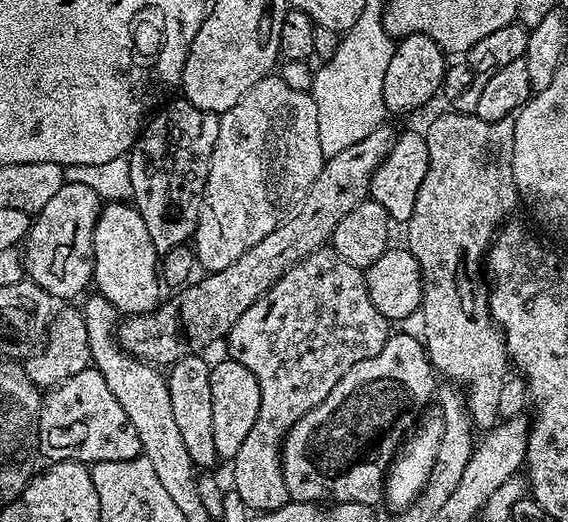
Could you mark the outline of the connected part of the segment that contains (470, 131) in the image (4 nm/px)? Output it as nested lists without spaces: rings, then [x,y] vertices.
[[[447,110],[444,116],[437,117],[425,128],[429,146],[429,170],[425,170],[425,182],[421,182],[421,190],[417,190],[413,214],[405,221],[405,247],[413,254],[413,258],[417,258],[417,266],[423,279],[423,346],[427,349],[432,369],[440,377],[448,376],[467,387],[467,415],[471,417],[472,425],[479,430],[494,428],[500,419],[498,399],[502,384],[509,377],[507,344],[503,341],[499,325],[491,318],[485,261],[487,249],[491,247],[501,225],[508,219],[506,216],[514,210],[515,203],[518,205],[521,200],[513,178],[514,129],[515,122],[511,116],[497,122],[485,122],[474,114]]]

